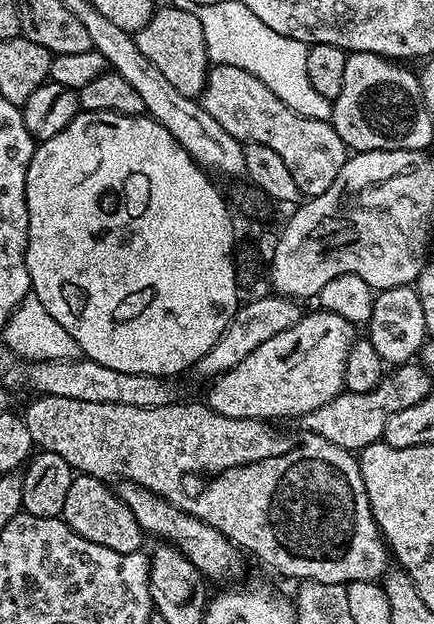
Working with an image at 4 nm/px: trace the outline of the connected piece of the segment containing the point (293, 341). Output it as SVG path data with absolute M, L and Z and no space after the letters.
M318 308L317 313L306 312L295 323L295 327L287 327L287 331L279 331L279 335L267 339L267 343L259 343L243 363L231 367L212 382L207 403L219 415L227 415L231 419L273 419L269 417L297 417L303 419L311 411L323 407L323 403L331 403L345 389L345 364L355 340L355 326L343 315L328 313Z

